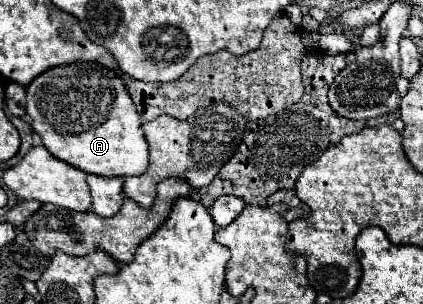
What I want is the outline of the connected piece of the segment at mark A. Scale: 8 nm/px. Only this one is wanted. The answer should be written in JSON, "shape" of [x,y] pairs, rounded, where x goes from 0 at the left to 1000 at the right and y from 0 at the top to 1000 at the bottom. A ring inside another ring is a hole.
{"shape":[[[161,211],[132,217],[76,263],[61,289],[66,342],[61,382],[71,382],[80,434],[99,454],[109,493],[118,493],[137,526],[222,579],[331,579],[350,559],[350,474],[336,434],[331,382],[312,342],[288,257],[236,211]]]}

